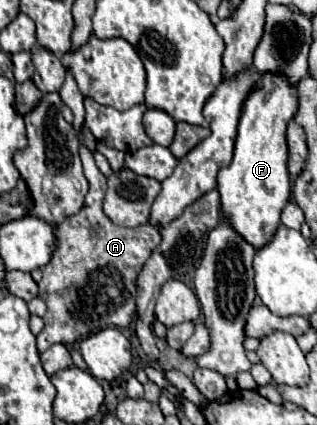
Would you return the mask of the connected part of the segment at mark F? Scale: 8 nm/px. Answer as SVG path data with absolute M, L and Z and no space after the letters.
M267 73L261 75L261 83L263 87L255 89L245 101L233 159L217 177L223 221L255 249L265 247L273 239L279 215L291 195L285 129L297 111L297 89L287 79Z

